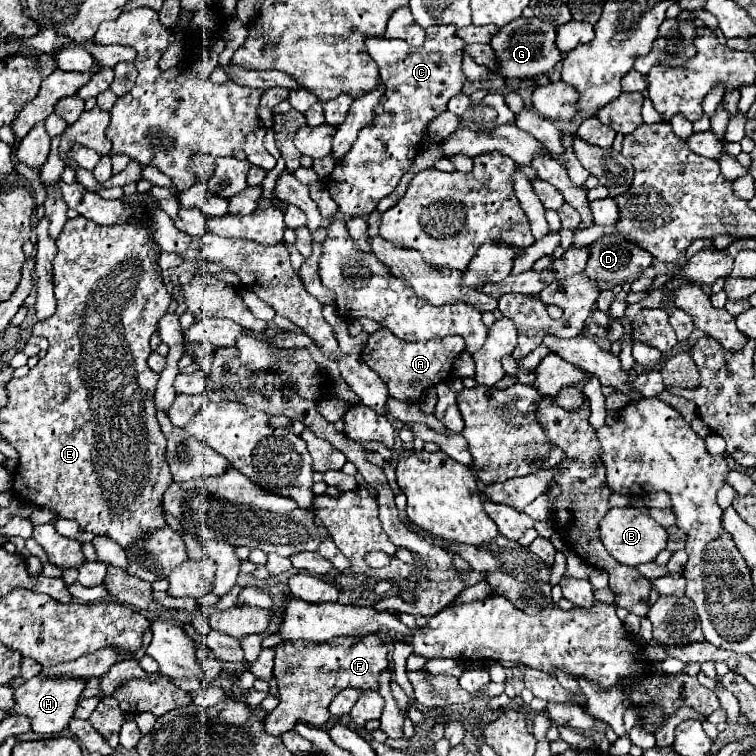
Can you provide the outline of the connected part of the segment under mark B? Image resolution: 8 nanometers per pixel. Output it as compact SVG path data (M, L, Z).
M610 508L600 520L600 540L620 564L638 566L644 562L652 562L666 548L668 532L650 516L648 508Z

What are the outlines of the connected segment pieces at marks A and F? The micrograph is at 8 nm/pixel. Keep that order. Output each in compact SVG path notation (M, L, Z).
M386 328L370 334L368 344L362 352L362 360L384 380L392 398L404 402L418 402L424 390L446 380L452 370L454 358L466 348L460 336L447 336L428 341L404 342L390 334Z
M378 634L360 636L340 636L330 642L306 642L306 640L286 640L278 644L274 658L274 678L278 684L280 704L266 716L266 732L272 736L282 736L292 730L298 722L322 727L330 720L328 706L334 696L346 688L378 690L380 672L388 668L388 648Z

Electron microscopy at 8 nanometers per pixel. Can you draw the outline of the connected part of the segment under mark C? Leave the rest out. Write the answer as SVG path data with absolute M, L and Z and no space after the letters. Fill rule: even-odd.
M454 24L430 26L426 30L426 42L420 48L412 48L402 40L388 40L382 36L366 38L368 54L380 64L380 78L384 82L386 104L384 112L372 120L372 124L360 130L344 166L340 164L324 180L332 200L344 216L368 216L376 210L378 202L390 196L404 172L412 166L428 124L446 110L452 96L462 92L464 72L462 54L464 42L456 36ZM376 142L376 144L374 144ZM368 148L372 152L368 152Z

